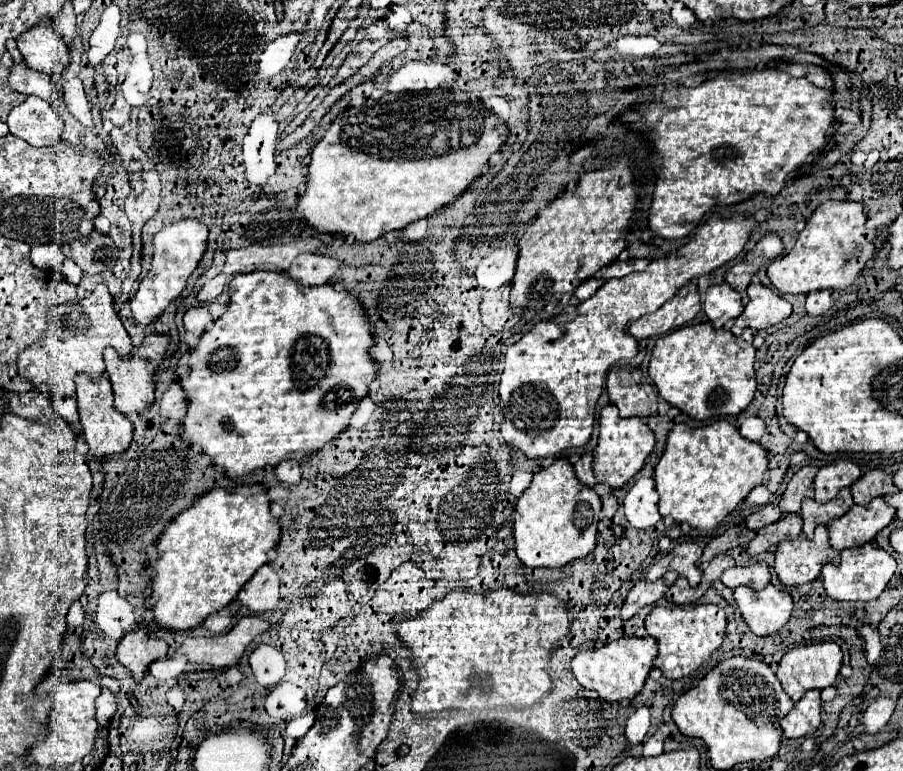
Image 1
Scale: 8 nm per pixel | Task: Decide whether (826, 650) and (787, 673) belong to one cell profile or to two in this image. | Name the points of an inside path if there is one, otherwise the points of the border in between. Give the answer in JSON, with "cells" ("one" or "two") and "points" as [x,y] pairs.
{"cells":"one","points":[[789,660]]}

